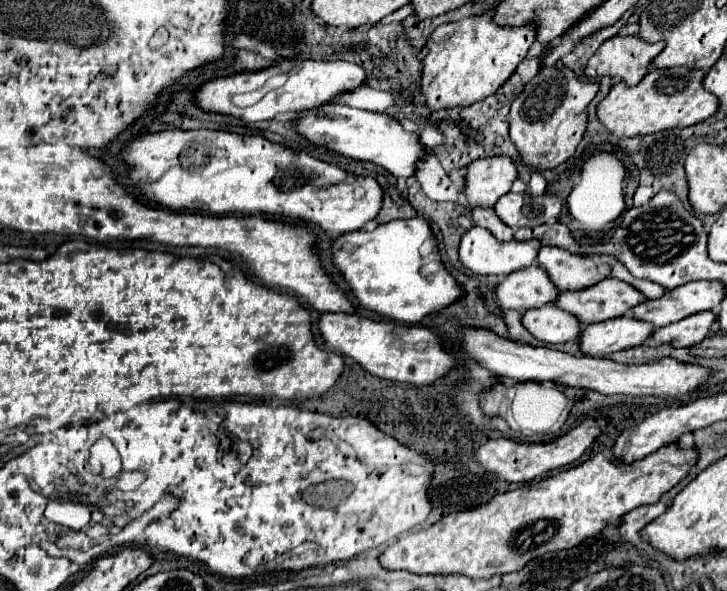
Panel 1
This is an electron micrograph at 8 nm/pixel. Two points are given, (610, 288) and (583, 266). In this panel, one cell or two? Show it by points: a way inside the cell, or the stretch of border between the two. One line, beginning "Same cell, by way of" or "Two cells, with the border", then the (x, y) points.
Two cells, with the border (560, 292), (588, 289), (605, 279), (615, 278), (629, 283), (629, 285), (638, 289), (646, 297), (646, 300)

